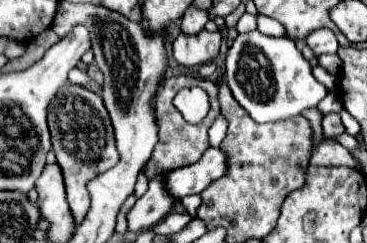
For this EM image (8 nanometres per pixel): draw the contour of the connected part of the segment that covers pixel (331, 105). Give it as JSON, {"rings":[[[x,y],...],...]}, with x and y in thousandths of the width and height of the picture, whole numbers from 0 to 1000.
{"rings":[[[899,379],[899,387],[866,428],[866,453],[872,453],[877,469],[894,469],[894,461],[926,461],[926,453],[932,453],[932,420],[926,420],[921,387]]]}

